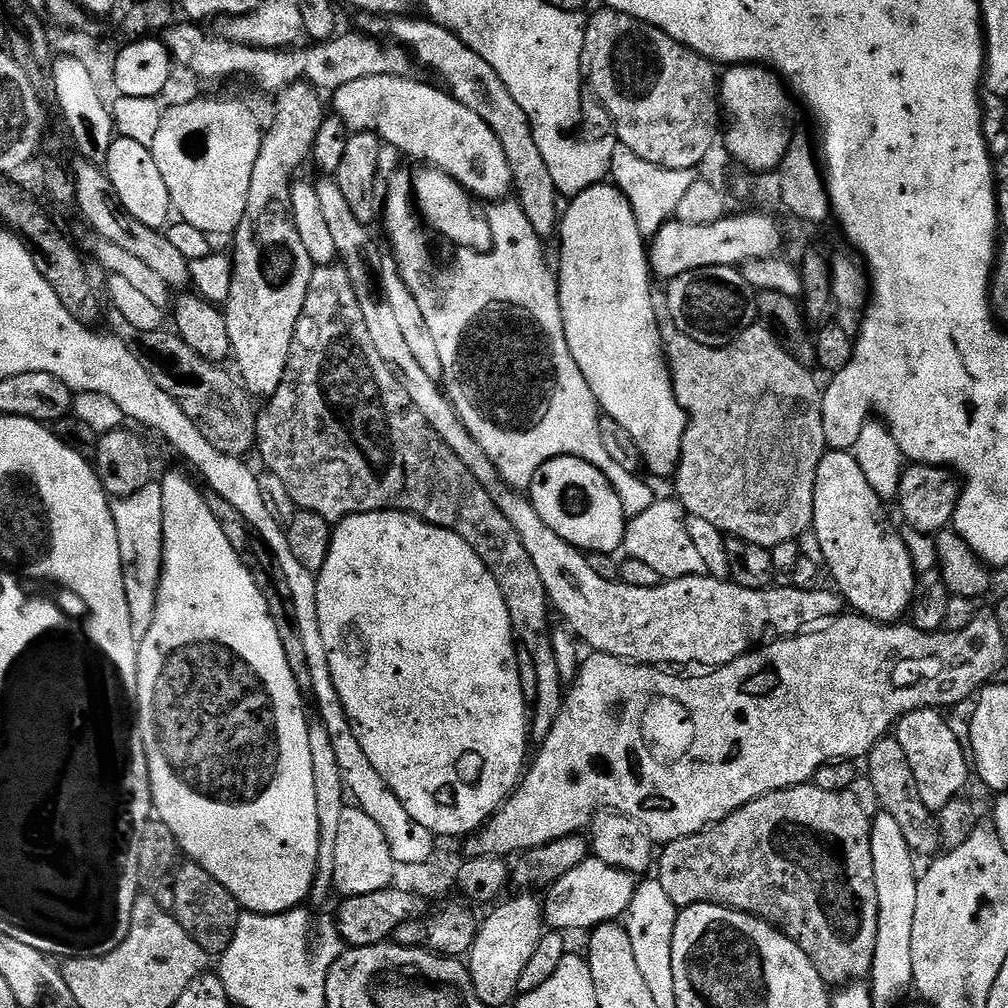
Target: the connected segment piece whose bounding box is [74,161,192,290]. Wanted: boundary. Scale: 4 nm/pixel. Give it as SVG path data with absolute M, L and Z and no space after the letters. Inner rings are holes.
M87 161L78 164L77 168L74 168L77 183L75 201L78 206L82 206L89 226L96 228L100 238L114 242L114 246L122 246L122 250L135 254L145 266L151 266L161 276L162 282L168 284L169 289L187 289L192 283L192 275L190 260L185 252L174 247L170 243L170 238L161 229L142 226L138 218L134 218L125 208L120 207L117 192L99 165Z

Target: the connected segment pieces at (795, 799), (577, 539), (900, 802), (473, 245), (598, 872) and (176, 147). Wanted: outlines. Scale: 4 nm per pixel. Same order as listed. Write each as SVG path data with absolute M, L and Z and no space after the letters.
M798 784L751 800L749 804L736 808L726 819L719 820L717 824L705 828L703 832L696 832L692 836L676 840L673 844L663 845L664 853L661 856L659 853L658 856L658 868L660 864L658 879L662 890L666 890L670 902L674 902L677 909L689 908L692 904L717 904L723 908L733 908L735 912L744 912L747 916L756 916L771 924L773 928L779 928L804 951L810 962L814 962L818 974L829 986L847 986L853 982L863 981L869 975L874 962L878 922L874 915L870 816L869 814L867 816L863 806L853 794L854 792L850 790L827 793L815 786Z
M559 456L546 462L534 474L530 499L542 522L581 552L621 551L626 527L624 507L610 481L590 462L577 456Z
M885 738L873 746L866 757L868 776L872 779L872 788L880 799L880 808L902 828L906 842L917 857L932 858L941 851L940 821L937 813L922 802L922 794L918 790L918 782L914 778L914 770L910 770L910 758L906 758L906 750L894 738Z
M431 166L421 167L421 172L415 173L412 181L414 203L419 215L426 221L427 227L433 233L441 232L448 240L461 244L461 249L468 252L487 252L492 242L492 231L488 225L487 215L476 209L477 201L471 192L467 192L463 184Z
M595 858L583 860L547 889L548 897L542 900L545 925L561 934L569 934L619 921L620 915L631 909L637 887L638 880L633 873Z
M188 100L185 104L176 104L173 108L170 106L164 108L164 117L162 118L162 122L158 126L158 135L155 136L154 142L152 143L151 150L154 154L154 162L158 162L158 171L162 173L162 179L166 182L166 190L170 190L170 198L172 199L172 206L175 212L175 215L179 217L181 221L185 224L189 224L190 226L198 226L198 230L202 230L203 232L209 234L215 234L215 232L228 232L228 234L235 233L236 227L240 225L242 222L242 214L246 210L246 198L250 194L250 174L254 174L254 162L258 162L258 154L260 153L260 147L262 146L262 142L264 141L264 132L262 131L262 124L260 128L260 124L256 121L256 116L251 112L250 109L247 108L246 105L243 104L240 100Z

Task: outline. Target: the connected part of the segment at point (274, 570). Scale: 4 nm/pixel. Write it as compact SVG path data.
M209 491L206 499L214 518L222 526L222 534L230 538L230 546L240 555L240 560L250 570L258 590L266 598L266 606L274 618L274 626L278 630L278 638L282 638L282 650L286 650L286 658L290 662L290 670L296 676L296 683L301 686L308 686L312 683L310 666L306 660L306 646L302 646L302 630L298 628L296 615L294 614L294 598L290 594L290 586L286 578L280 573L280 567L276 565L276 558L269 552L264 541L260 539L260 533L253 528L252 523L238 511L233 504L226 502L217 492Z

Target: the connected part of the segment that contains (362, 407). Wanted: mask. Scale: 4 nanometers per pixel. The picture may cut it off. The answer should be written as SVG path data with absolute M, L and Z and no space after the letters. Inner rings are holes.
M339 263L313 267L310 290L306 290L306 306L302 306L302 314L298 318L298 326L294 330L294 338L290 346L288 369L278 390L267 401L267 404L268 409L265 412L263 409L259 413L256 422L258 453L260 452L261 458L264 459L263 467L278 478L282 478L282 482L286 482L286 490L290 490L290 498L294 498L297 509L313 512L330 522L345 520L354 512L409 512L411 516L418 516L421 520L456 532L466 542L470 542L470 546L476 551L478 558L482 558L482 562L494 574L510 610L514 635L522 645L523 651L524 648L528 651L528 656L532 659L533 666L536 667L536 704L534 700L534 707L530 712L530 736L536 742L545 740L564 705L566 682L558 674L558 662L554 662L553 629L548 628L550 601L546 586L538 574L538 566L534 566L530 554L526 552L526 546L522 546L522 538L518 538L514 526L510 522L506 522L506 518L500 513L498 506L490 498L490 494L486 494L486 490L477 482L474 474L470 474L470 470L462 464L462 458L458 458L458 454L454 454L454 450L450 450L450 446L438 436L434 426L430 426L430 422L426 422L422 410L418 410L418 406L412 404L410 394L406 394L406 390L400 385L398 378L390 370L390 366L386 362L382 362L382 354L378 354L377 348L374 347L374 342L370 338L370 330L366 326L366 317L362 314L362 306L358 304L358 294L354 292L348 271Z

